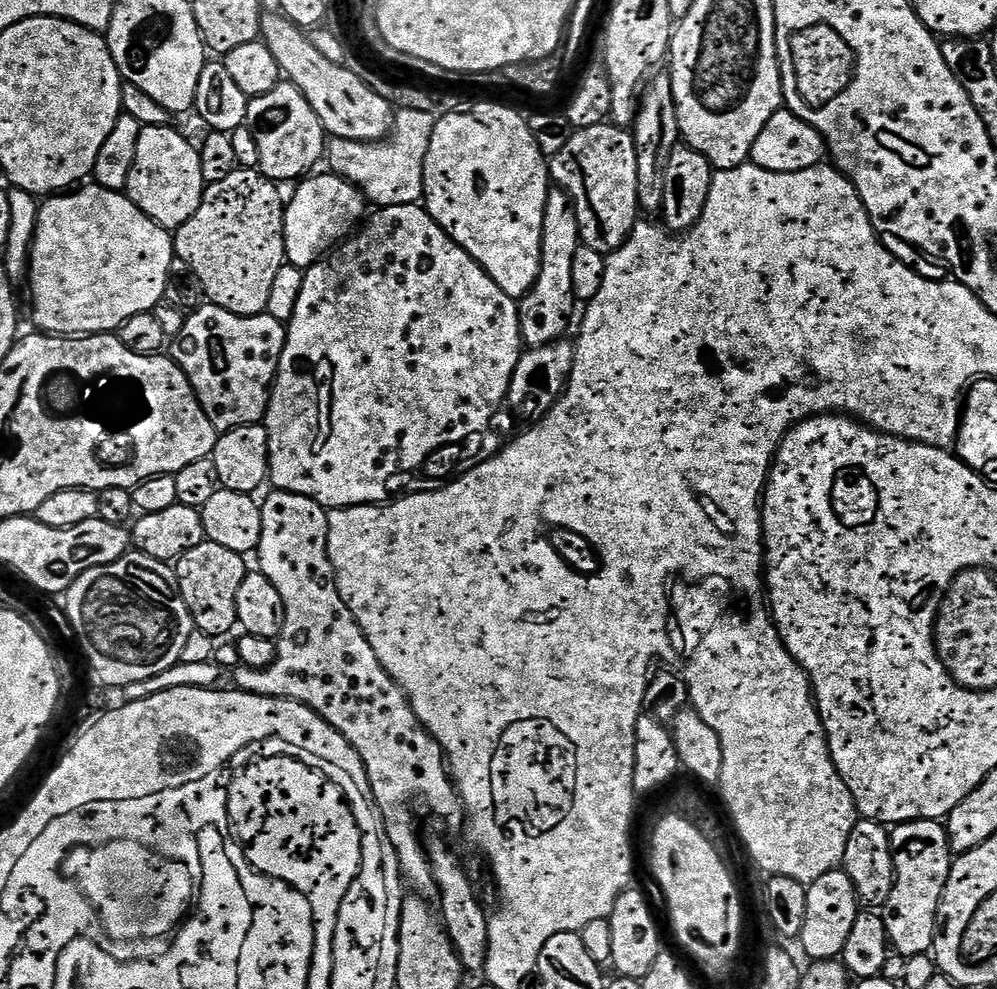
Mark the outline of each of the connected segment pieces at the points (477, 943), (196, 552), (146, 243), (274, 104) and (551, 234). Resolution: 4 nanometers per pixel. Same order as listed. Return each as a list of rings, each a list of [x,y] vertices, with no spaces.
[[[440,836],[427,837],[426,851],[431,866],[431,873],[437,888],[438,901],[440,900],[441,921],[451,938],[452,945],[459,954],[460,964],[467,973],[481,973],[488,957],[489,928],[487,911],[484,912],[460,860],[454,853],[448,852],[448,844]]]
[[[205,539],[203,544],[194,546],[194,550],[175,561],[180,593],[192,615],[195,631],[224,638],[232,627],[237,627],[238,589],[250,571],[249,565],[244,565],[244,560],[241,553],[226,550],[226,546],[218,546]]]
[[[80,186],[75,190],[65,191],[63,194],[52,194],[47,197],[39,205],[39,212],[37,214],[37,228],[36,233],[33,236],[33,242],[31,247],[31,256],[28,257],[28,270],[26,277],[26,285],[32,291],[32,320],[37,324],[41,333],[50,336],[70,336],[73,338],[79,338],[82,336],[98,336],[101,334],[112,334],[119,330],[127,322],[128,319],[134,318],[135,315],[142,315],[144,312],[151,313],[160,304],[161,300],[164,299],[164,291],[166,290],[166,282],[168,281],[168,275],[171,274],[174,267],[174,236],[171,231],[162,226],[158,226],[154,221],[149,218],[146,214],[142,214],[142,210],[138,210],[138,206],[134,206],[134,202],[124,192],[115,192],[114,190],[106,190],[99,186],[91,186],[92,188],[84,188],[88,186]]]
[[[282,82],[274,86],[268,94],[254,96],[248,102],[248,119],[246,126],[254,134],[258,142],[259,171],[267,178],[283,182],[283,180],[299,181],[313,171],[316,163],[326,156],[326,133],[318,114],[314,114],[314,106],[306,102],[302,90],[298,86]]]
[[[559,186],[548,189],[546,210],[542,218],[540,269],[534,286],[519,301],[520,338],[528,348],[545,348],[561,339],[568,328],[568,319],[578,307],[574,294],[574,254],[582,247],[576,207],[567,192]]]

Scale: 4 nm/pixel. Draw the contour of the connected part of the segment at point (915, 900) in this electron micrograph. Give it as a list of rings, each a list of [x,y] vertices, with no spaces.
[[[911,820],[905,824],[895,825],[891,829],[892,857],[896,867],[894,890],[890,890],[890,898],[884,903],[882,915],[888,943],[901,958],[931,953],[932,943],[936,937],[940,903],[946,890],[948,875],[952,869],[954,853],[948,841],[948,829],[939,820]]]

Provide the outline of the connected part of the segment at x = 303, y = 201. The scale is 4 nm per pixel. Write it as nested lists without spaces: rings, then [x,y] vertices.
[[[335,174],[316,175],[309,175],[295,185],[296,193],[292,200],[290,196],[284,209],[284,255],[287,263],[305,270],[349,239],[366,216],[364,193],[355,184]]]

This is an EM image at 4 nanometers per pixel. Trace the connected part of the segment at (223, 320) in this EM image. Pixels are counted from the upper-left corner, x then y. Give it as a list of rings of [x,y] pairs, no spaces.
[[[211,302],[204,303],[196,312],[187,313],[182,334],[171,337],[170,355],[186,374],[190,386],[196,391],[202,410],[206,410],[206,418],[210,418],[217,433],[223,434],[238,426],[250,426],[263,421],[287,337],[285,321],[267,314],[239,316],[230,314],[230,310],[222,310]]]

